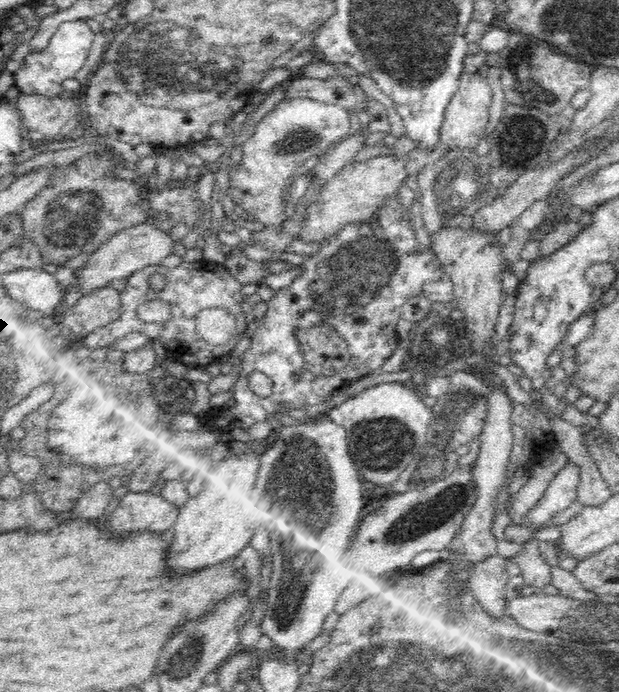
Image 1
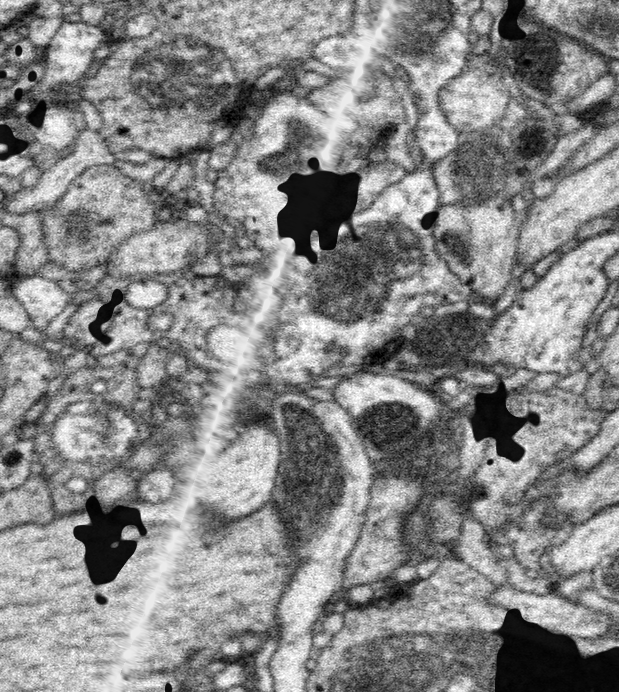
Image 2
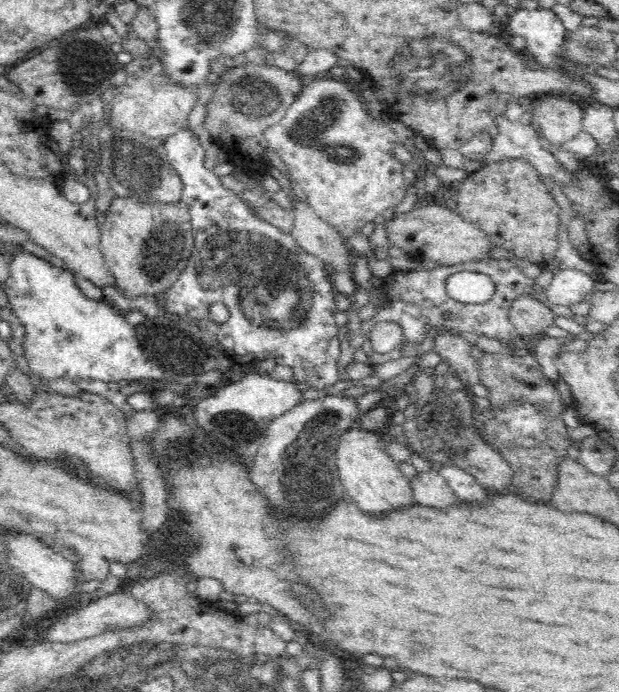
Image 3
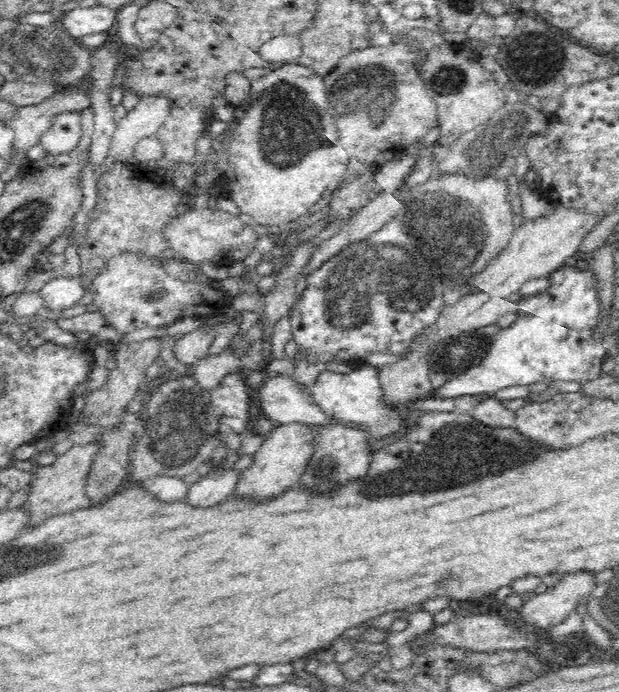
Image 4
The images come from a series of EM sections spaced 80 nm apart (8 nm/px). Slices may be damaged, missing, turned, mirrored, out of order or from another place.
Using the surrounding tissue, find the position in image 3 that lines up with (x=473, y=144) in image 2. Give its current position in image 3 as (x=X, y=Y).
(x=148, y=152)

